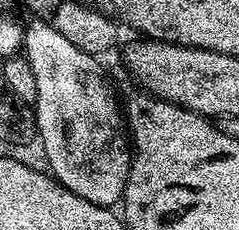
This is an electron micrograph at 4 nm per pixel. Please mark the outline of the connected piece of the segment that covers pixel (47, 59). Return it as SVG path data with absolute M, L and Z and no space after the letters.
M32 17L24 27L23 54L37 77L37 100L34 102L35 119L38 122L38 139L50 167L52 177L56 178L74 195L89 200L91 204L108 208L122 201L124 186L131 167L131 146L127 137L125 116L117 94L96 55L70 44L61 32L46 19Z

